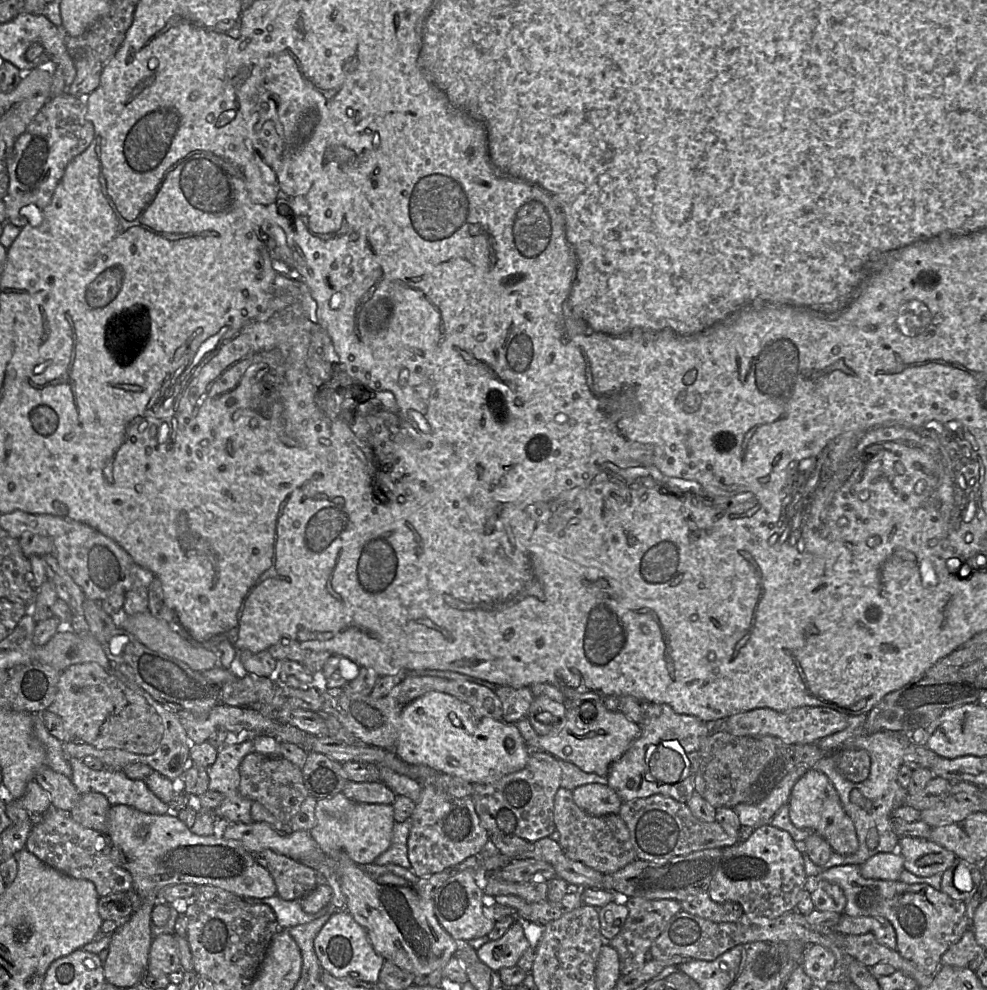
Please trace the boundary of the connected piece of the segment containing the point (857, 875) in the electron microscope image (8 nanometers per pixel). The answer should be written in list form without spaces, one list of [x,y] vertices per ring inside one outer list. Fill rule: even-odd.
[[[847,864],[835,866],[825,870],[810,880],[826,880],[841,887],[846,898],[844,914],[851,917],[871,916],[884,918],[893,926],[896,933],[896,950],[900,955],[911,961],[925,974],[935,974],[941,966],[941,956],[955,943],[969,928],[965,915],[965,903],[952,899],[947,894],[936,890],[927,884],[907,884],[901,881],[867,879],[861,875],[860,866]]]

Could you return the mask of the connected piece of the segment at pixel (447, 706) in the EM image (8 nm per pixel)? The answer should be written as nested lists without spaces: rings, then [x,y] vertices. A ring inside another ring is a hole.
[[[442,692],[426,693],[403,708],[393,751],[405,763],[425,765],[471,784],[493,783],[522,770],[529,757],[529,749],[515,724],[477,717],[467,703]],[[507,738],[514,741],[510,749],[505,747]]]

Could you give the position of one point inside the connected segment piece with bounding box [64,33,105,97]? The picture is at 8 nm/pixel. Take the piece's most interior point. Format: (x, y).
(88, 68)

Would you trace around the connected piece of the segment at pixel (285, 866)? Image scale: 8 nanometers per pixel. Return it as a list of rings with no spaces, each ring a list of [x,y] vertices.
[[[272,850],[251,852],[254,860],[272,876],[281,899],[300,900],[317,886],[317,874],[299,861]]]

